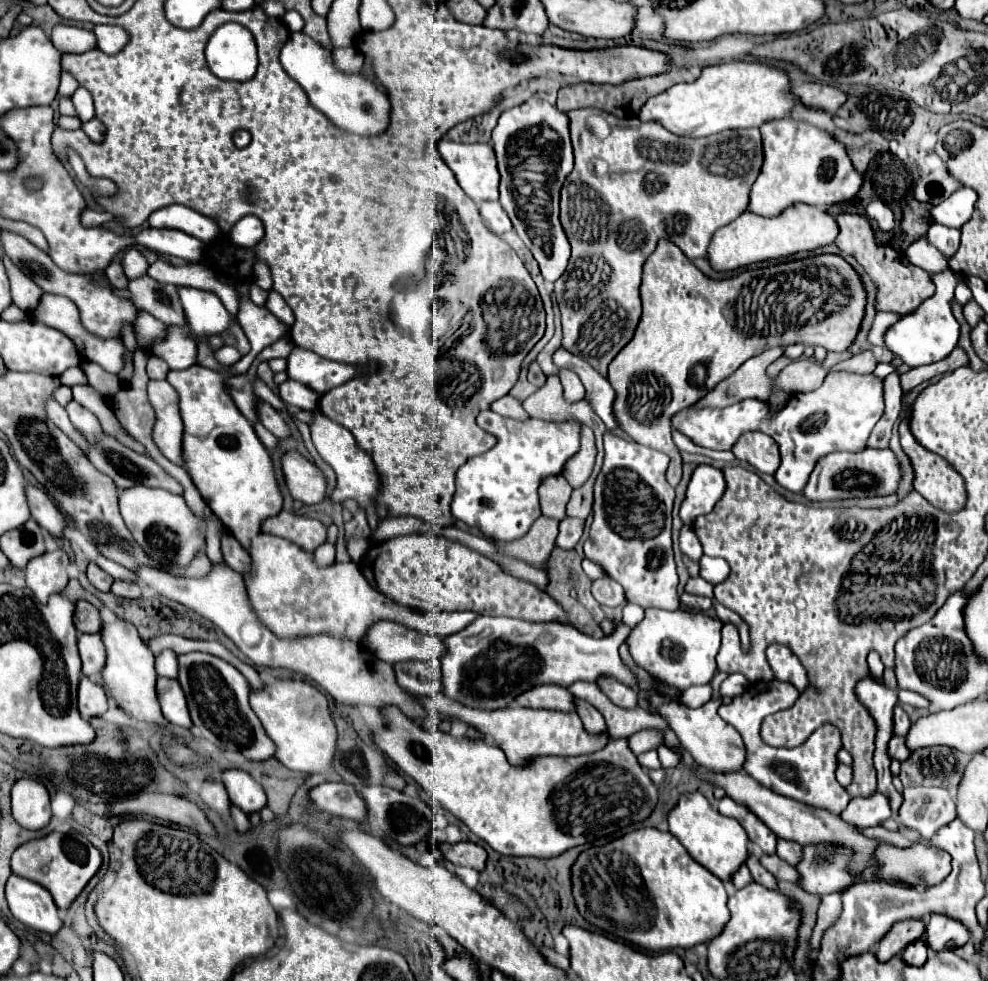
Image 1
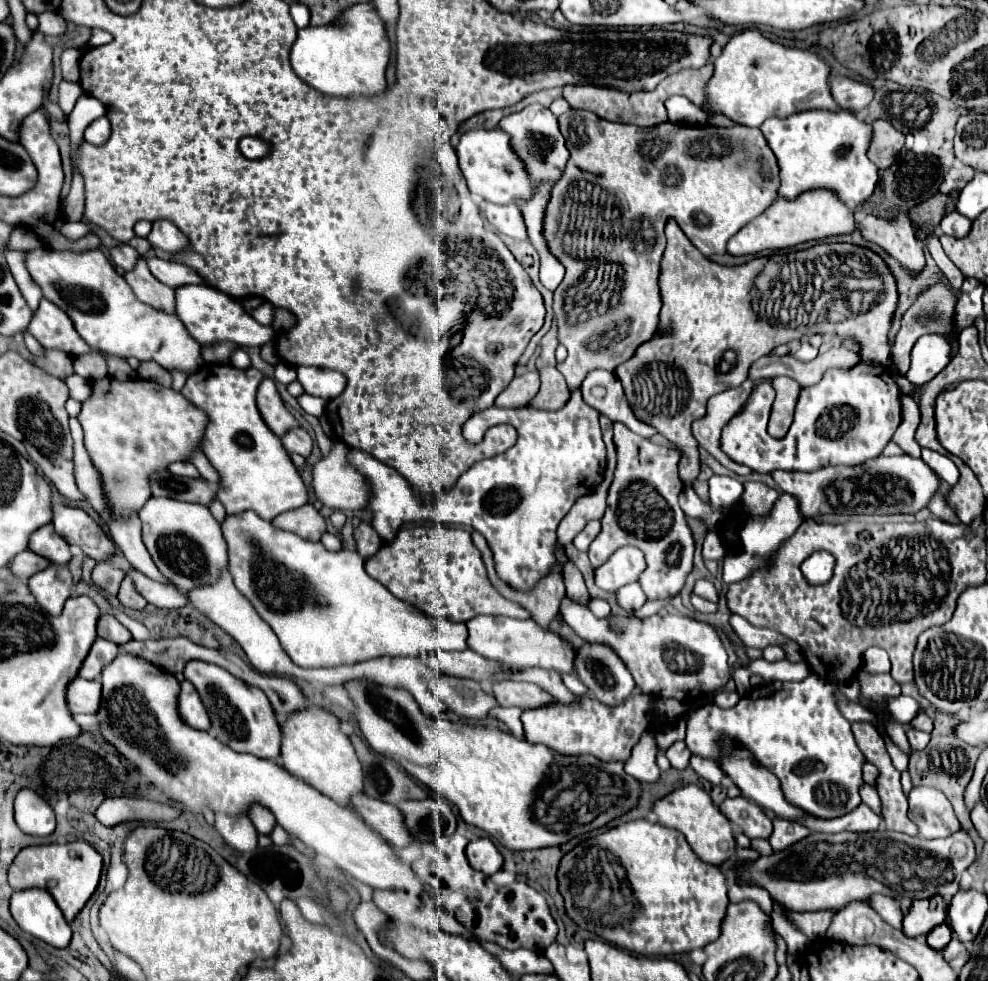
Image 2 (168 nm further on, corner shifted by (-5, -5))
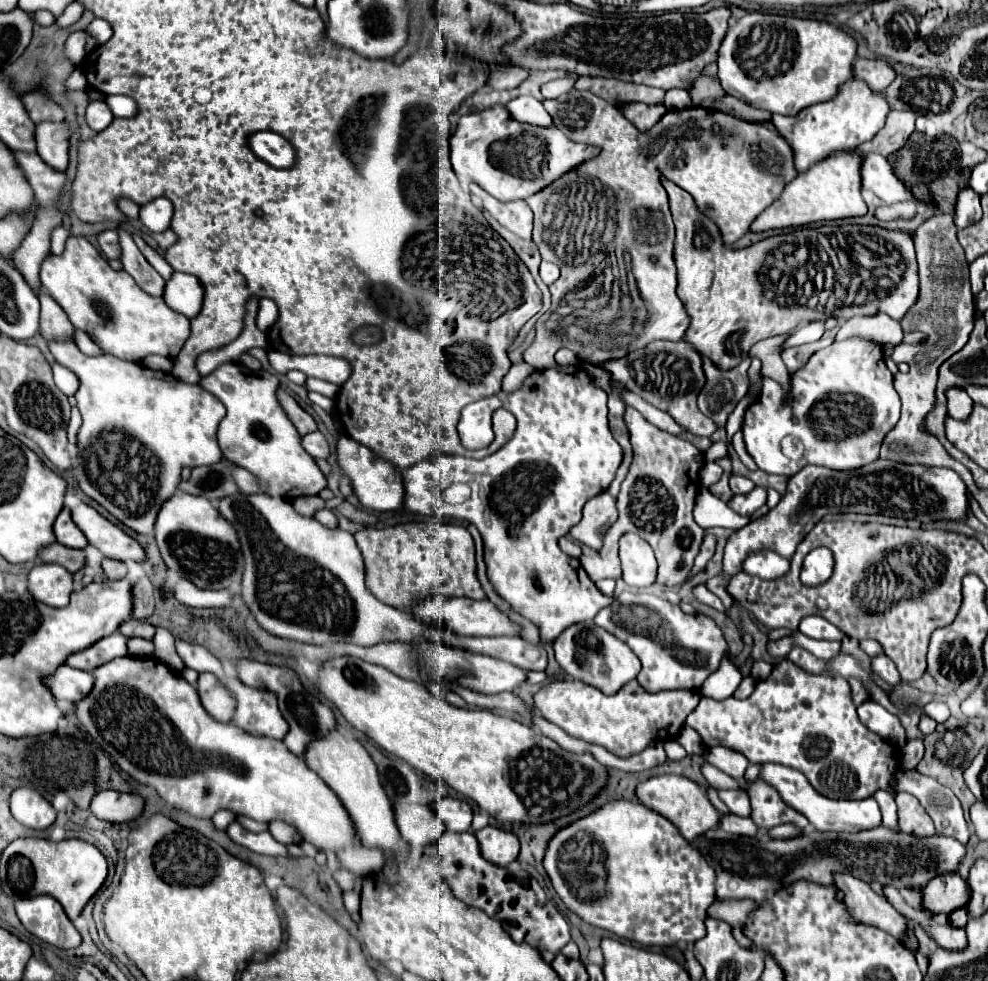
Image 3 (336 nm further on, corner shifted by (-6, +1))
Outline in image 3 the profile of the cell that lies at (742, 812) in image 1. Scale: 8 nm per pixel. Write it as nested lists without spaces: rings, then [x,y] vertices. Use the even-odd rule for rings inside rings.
[[[719,790],[719,798],[727,804],[727,808],[737,816],[751,816],[749,796],[743,790]]]

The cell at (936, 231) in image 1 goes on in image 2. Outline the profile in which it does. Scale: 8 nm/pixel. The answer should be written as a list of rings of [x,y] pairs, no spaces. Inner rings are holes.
[[[950,212],[942,218],[940,222],[940,230],[948,236],[954,236],[954,238],[964,238],[968,234],[968,228],[970,228],[970,220],[964,218],[964,216],[958,216],[958,212]]]

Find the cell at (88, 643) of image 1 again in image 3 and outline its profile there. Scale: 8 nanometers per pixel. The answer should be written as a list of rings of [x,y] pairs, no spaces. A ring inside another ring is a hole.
[[[121,632],[117,634],[111,634],[111,636],[105,636],[101,638],[99,642],[95,642],[93,646],[85,648],[85,650],[79,650],[75,654],[71,654],[67,658],[67,664],[73,666],[73,668],[79,668],[79,670],[87,670],[91,672],[93,668],[105,664],[105,662],[111,662],[113,658],[119,658],[119,656],[127,656],[127,636],[123,636]]]

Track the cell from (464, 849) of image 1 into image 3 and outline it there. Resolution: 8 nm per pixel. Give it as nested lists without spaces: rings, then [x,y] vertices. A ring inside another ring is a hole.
[[[485,826],[475,832],[483,858],[497,864],[509,866],[519,856],[519,840],[513,832],[507,832],[497,826]]]

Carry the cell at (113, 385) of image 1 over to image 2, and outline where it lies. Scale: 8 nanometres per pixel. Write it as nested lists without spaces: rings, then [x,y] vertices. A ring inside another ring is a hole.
[[[88,354],[88,356],[78,356],[74,360],[74,372],[90,382],[100,380],[106,376],[106,364],[100,354]]]

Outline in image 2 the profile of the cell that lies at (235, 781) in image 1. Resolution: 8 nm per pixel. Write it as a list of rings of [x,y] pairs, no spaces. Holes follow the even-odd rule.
[[[252,804],[248,808],[248,818],[252,820],[252,824],[256,826],[260,834],[270,834],[270,830],[276,826],[274,814],[268,808],[264,808],[262,804]]]

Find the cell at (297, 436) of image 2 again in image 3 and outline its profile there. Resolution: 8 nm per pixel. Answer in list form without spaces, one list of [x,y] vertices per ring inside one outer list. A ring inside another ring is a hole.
[[[313,432],[303,436],[303,448],[313,456],[313,458],[329,458],[329,444],[321,432]]]

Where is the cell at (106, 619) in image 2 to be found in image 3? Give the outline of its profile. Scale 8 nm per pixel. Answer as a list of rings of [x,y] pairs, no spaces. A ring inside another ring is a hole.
[[[129,620],[129,622],[125,622],[125,626],[119,628],[119,632],[129,636],[129,638],[139,636],[139,638],[145,638],[145,640],[153,640],[155,626],[151,626],[147,622],[141,622],[141,620]]]

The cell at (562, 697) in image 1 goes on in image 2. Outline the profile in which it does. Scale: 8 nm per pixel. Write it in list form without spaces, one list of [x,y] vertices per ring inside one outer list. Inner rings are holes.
[[[504,680],[504,682],[494,684],[492,694],[496,696],[500,706],[518,706],[522,710],[544,708],[544,706],[554,704],[554,698],[544,688],[532,682]]]

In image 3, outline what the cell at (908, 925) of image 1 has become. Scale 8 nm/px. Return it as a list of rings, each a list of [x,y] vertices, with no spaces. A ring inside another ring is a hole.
[[[945,872],[925,886],[925,910],[931,914],[951,914],[969,902],[969,886],[957,872]]]

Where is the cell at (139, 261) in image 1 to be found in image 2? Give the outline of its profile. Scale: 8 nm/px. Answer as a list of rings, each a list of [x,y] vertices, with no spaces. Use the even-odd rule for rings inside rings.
[[[126,244],[126,246],[118,246],[118,248],[112,248],[110,252],[112,252],[114,264],[120,266],[120,268],[124,268],[126,272],[134,270],[136,262],[140,260],[140,254],[138,254],[132,246],[128,246],[128,244]]]

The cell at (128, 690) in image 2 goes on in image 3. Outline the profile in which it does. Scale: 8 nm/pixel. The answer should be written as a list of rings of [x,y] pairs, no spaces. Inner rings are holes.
[[[123,656],[97,666],[91,674],[95,678],[93,690],[75,702],[75,716],[123,772],[137,782],[155,788],[169,806],[197,818],[211,818],[217,810],[227,808],[265,824],[283,820],[297,826],[303,840],[315,844],[323,852],[359,844],[339,798],[311,768],[307,768],[303,758],[291,754],[283,740],[253,736],[231,722],[215,720],[203,708],[197,690],[165,664],[159,664],[153,658]]]

